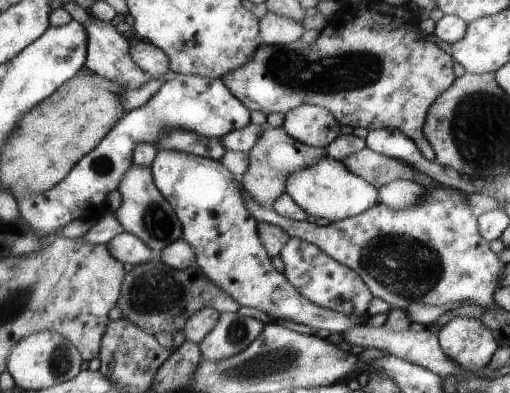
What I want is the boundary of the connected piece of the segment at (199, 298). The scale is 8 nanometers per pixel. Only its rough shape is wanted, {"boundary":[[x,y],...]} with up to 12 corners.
{"boundary":[[159,258],[125,274],[123,318],[175,334],[201,308],[242,305],[199,264]]}

